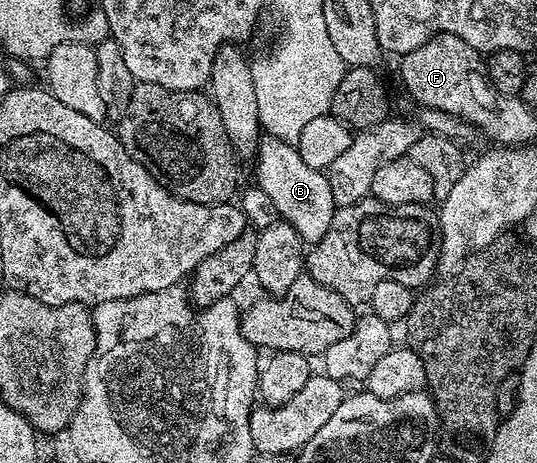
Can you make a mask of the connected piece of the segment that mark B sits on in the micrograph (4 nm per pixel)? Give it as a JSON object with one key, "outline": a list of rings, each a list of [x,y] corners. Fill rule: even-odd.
{"outline":[[[271,137],[259,141],[254,164],[254,174],[258,177],[255,178],[256,184],[272,199],[272,204],[276,204],[276,211],[284,221],[296,228],[303,243],[315,244],[321,241],[332,224],[336,209],[329,177],[323,171],[308,168],[293,145]]]}

